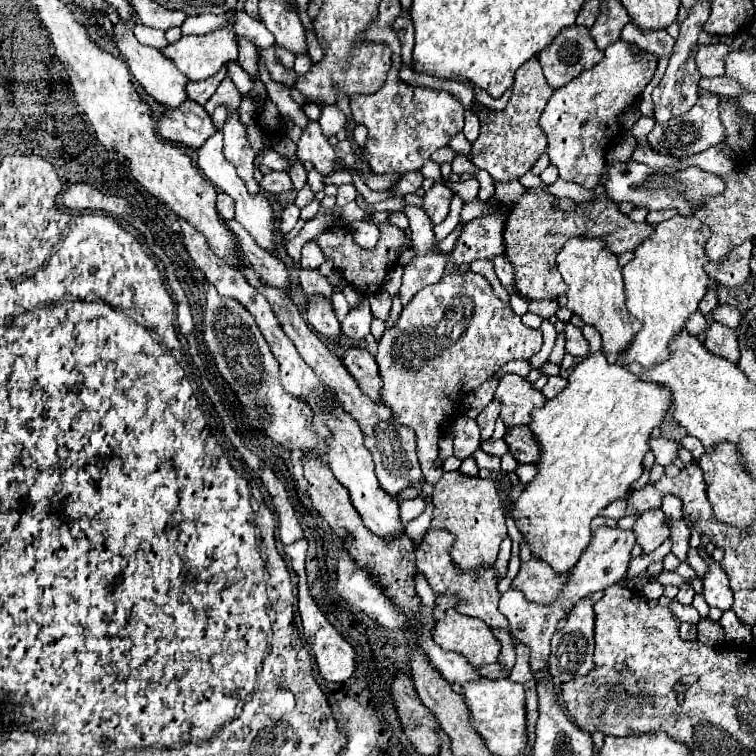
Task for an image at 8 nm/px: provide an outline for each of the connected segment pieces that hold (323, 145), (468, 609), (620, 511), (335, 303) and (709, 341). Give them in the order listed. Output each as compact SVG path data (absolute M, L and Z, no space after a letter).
M310 122L308 128L304 130L302 138L298 140L296 160L300 160L300 162L310 160L322 176L334 174L332 166L338 162L338 156L336 156L334 148L328 144L328 138L322 134L318 122Z
M428 530L424 536L424 542L420 544L420 548L416 552L418 572L426 574L428 584L432 586L432 590L436 594L440 594L440 592L458 594L460 596L460 606L456 608L458 612L468 614L468 616L476 616L482 622L486 622L490 628L508 628L508 620L498 612L498 606L496 606L496 602L500 600L500 594L496 590L498 580L494 578L494 568L488 568L488 570L480 568L476 574L472 574L472 572L462 574L460 568L448 558L452 542L454 542L452 534L448 534L444 530Z
M617 500L616 502L613 502L604 508L604 510L601 510L599 515L614 518L617 520L623 517L626 506L626 500Z
M334 292L334 296L332 296L332 308L334 308L334 314L336 314L336 318L342 322L344 318L346 318L346 314L350 312L350 306L348 306L348 302L346 302L346 298L344 298L344 294L342 292Z
M712 324L708 330L706 330L706 340L704 340L704 348L710 352L710 354L716 354L716 356L722 356L730 362L736 362L740 358L740 352L738 352L738 340L736 340L736 332L728 326L722 326L722 324Z

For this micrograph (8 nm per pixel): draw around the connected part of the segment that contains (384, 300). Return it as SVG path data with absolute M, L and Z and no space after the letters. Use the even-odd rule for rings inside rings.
M380 288L376 294L370 294L370 296L368 296L368 300L370 300L370 308L372 308L372 314L374 314L374 318L388 320L390 306L392 306L392 300L390 300L388 292L386 292L384 288Z

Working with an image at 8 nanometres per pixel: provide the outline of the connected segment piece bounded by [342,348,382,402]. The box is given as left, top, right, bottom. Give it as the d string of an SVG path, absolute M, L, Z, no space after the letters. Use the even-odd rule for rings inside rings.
M354 348L354 350L346 352L342 362L344 362L346 370L356 378L360 390L364 390L364 394L368 394L368 398L372 398L374 402L382 402L380 400L382 378L378 374L378 364L376 364L374 356L368 350Z

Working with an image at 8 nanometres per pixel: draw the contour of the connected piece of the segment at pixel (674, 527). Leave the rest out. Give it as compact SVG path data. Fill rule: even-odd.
M670 520L670 542L672 542L672 554L674 554L680 562L686 562L688 540L690 540L690 528L684 524L684 520Z

